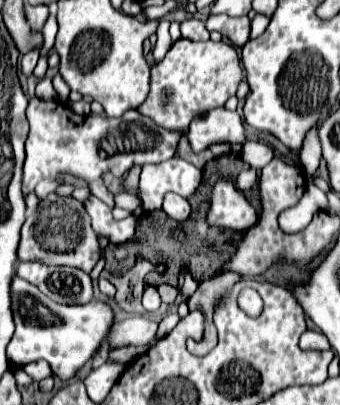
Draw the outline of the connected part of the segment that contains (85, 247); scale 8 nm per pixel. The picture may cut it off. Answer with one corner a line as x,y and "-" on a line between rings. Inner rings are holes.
50,193
38,203
36,219
32,215
26,217
22,225
22,239
18,249
20,261
40,261
48,265
68,265
90,273
102,255
100,241
90,225
90,217
84,209
84,203
74,199
72,195
60,197
58,193
-
42,217
46,217
46,225
42,225

